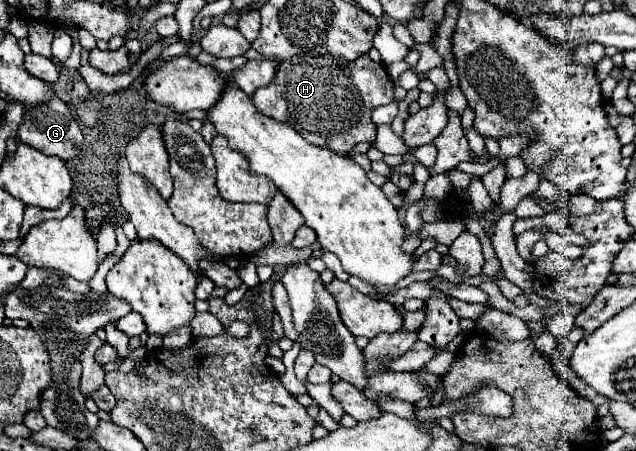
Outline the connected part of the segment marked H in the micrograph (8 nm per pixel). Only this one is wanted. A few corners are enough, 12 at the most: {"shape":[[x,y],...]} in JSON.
{"shape":[[279,62],[261,114],[347,154],[393,102],[383,62]]}

